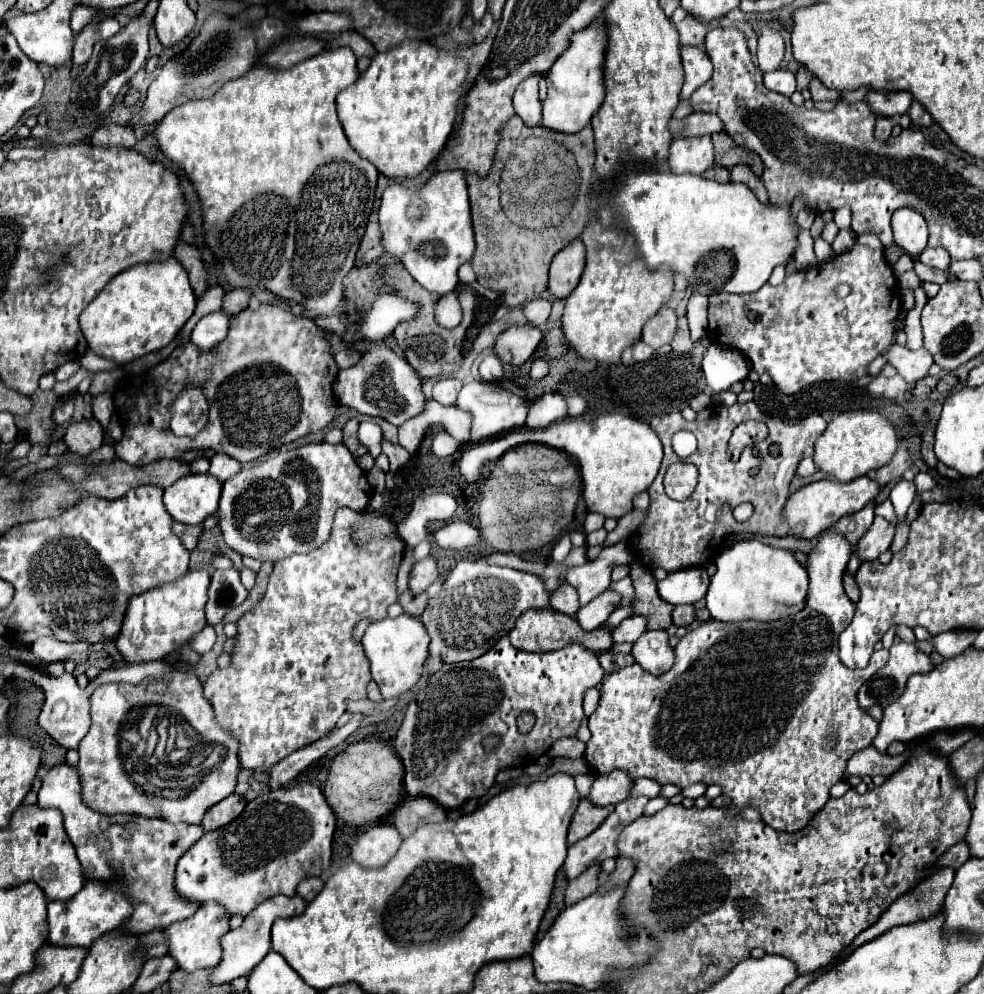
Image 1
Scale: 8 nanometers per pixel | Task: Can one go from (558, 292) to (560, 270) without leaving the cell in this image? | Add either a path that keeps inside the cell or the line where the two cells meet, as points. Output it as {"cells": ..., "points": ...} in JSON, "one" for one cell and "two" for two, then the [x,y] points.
{"cells":"one","points":[[554,281]]}

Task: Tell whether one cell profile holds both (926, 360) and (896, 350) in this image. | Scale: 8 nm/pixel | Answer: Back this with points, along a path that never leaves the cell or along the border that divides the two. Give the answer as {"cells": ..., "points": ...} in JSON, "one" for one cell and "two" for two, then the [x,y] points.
{"cells":"one","points":[[911,357]]}

